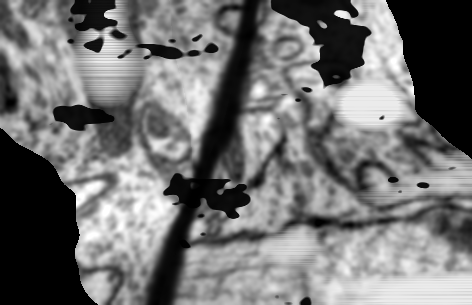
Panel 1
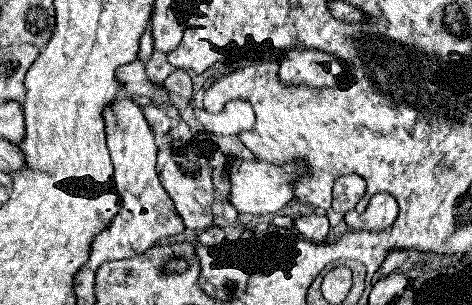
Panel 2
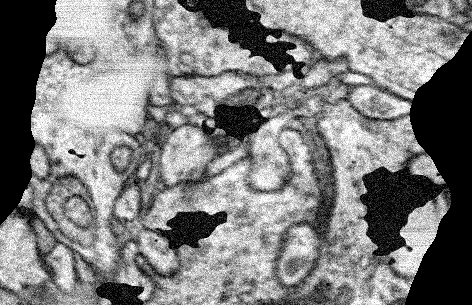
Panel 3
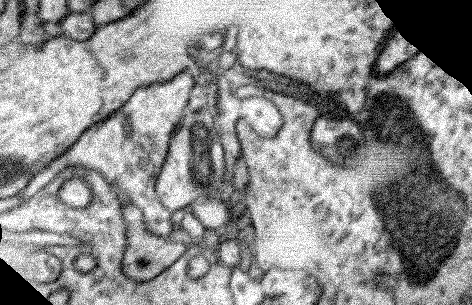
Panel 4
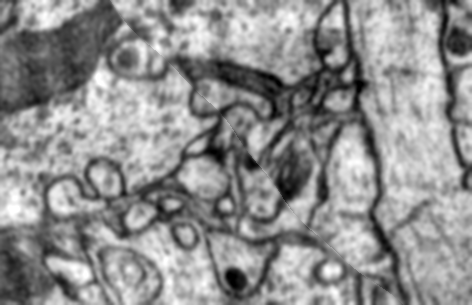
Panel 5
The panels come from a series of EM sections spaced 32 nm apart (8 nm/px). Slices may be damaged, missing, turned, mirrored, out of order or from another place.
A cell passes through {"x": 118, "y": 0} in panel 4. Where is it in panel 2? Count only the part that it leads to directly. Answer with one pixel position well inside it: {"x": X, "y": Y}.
{"x": 8, "y": 120}

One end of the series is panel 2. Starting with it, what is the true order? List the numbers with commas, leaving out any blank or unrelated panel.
2, 3, 5, 1, 4

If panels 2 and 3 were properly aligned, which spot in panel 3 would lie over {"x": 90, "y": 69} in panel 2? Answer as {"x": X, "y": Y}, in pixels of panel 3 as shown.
{"x": 355, "y": 32}

